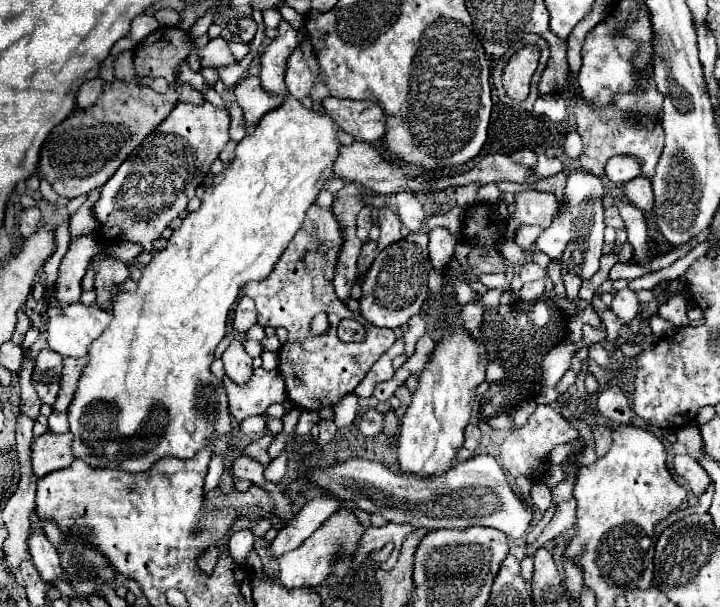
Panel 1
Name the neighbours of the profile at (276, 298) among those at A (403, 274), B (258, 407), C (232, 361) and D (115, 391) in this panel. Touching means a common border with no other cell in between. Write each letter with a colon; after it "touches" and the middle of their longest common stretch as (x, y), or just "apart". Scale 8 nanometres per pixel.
A: touches (381, 326)
B: touches (283, 382)
C: apart
D: touches (282, 252)

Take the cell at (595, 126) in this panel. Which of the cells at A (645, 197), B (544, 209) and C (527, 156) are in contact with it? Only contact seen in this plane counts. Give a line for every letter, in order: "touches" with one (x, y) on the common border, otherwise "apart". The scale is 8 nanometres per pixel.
A: touches (645, 176)
B: apart
C: apart

